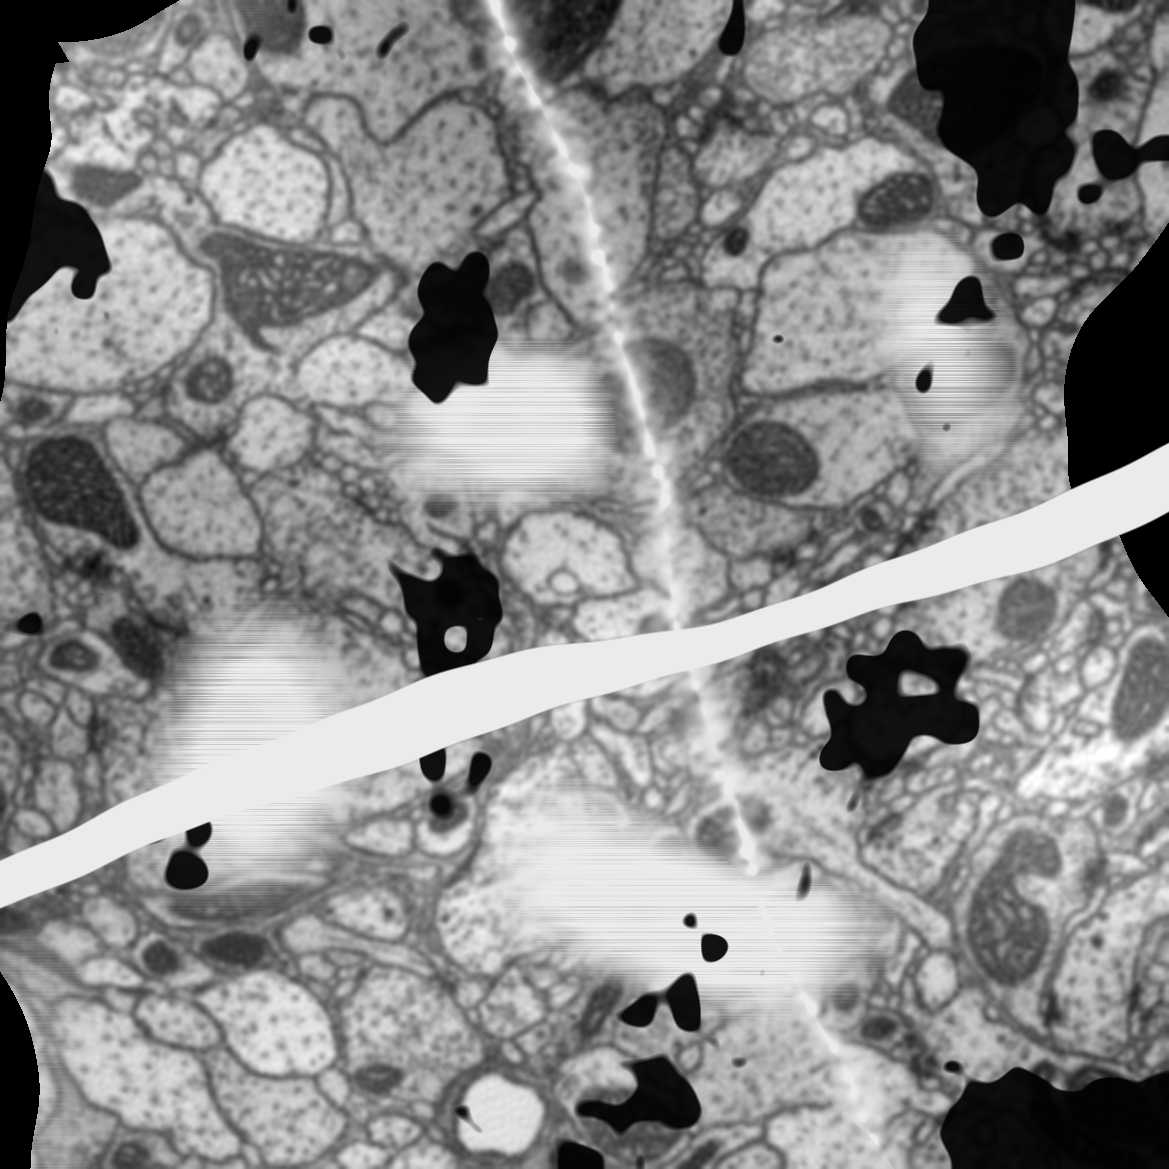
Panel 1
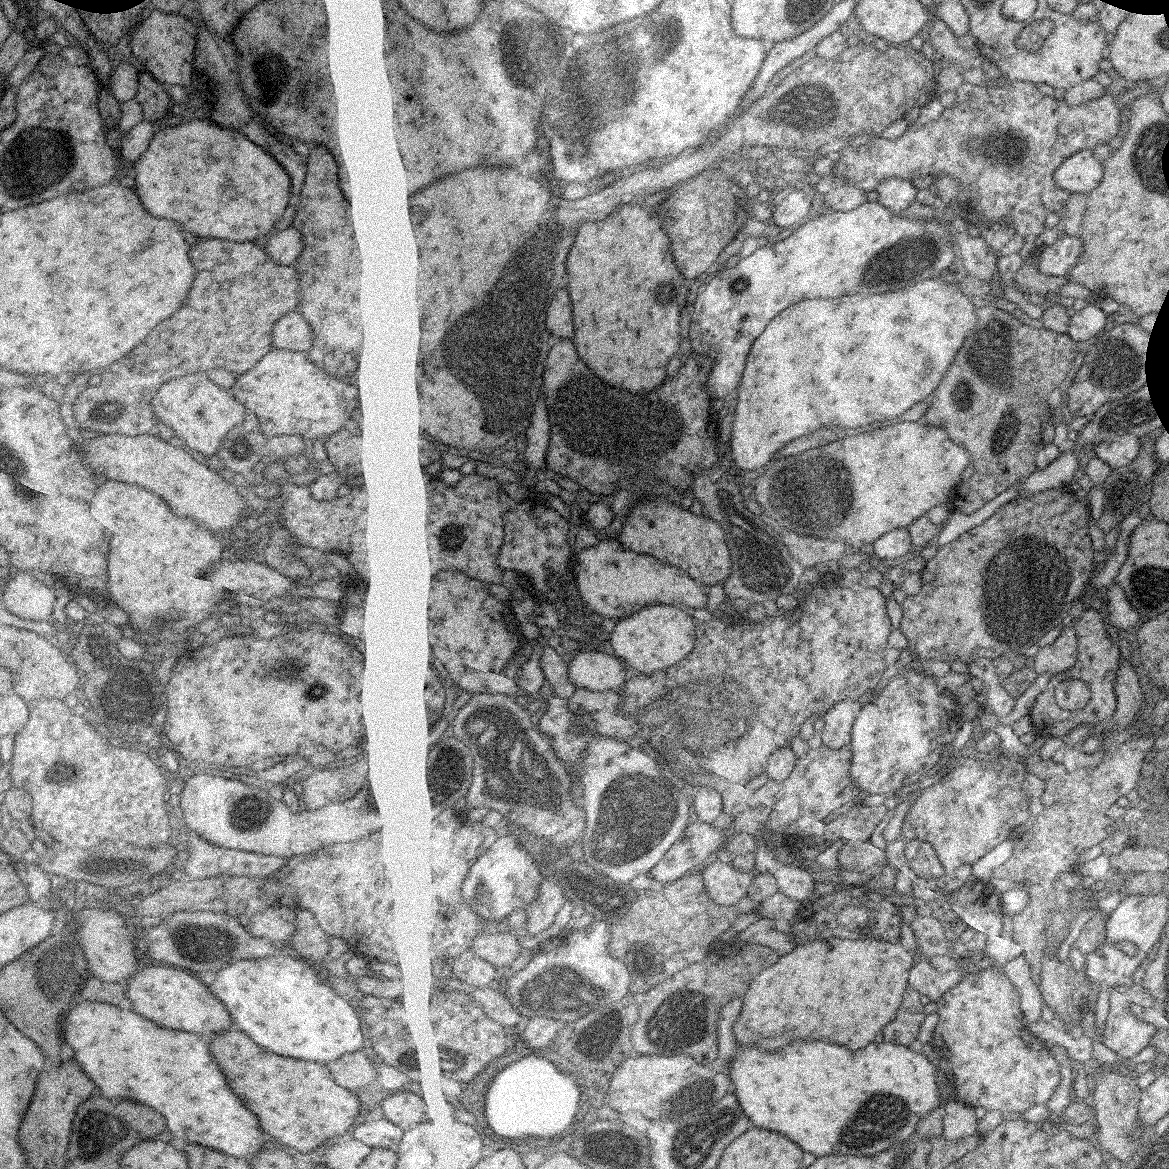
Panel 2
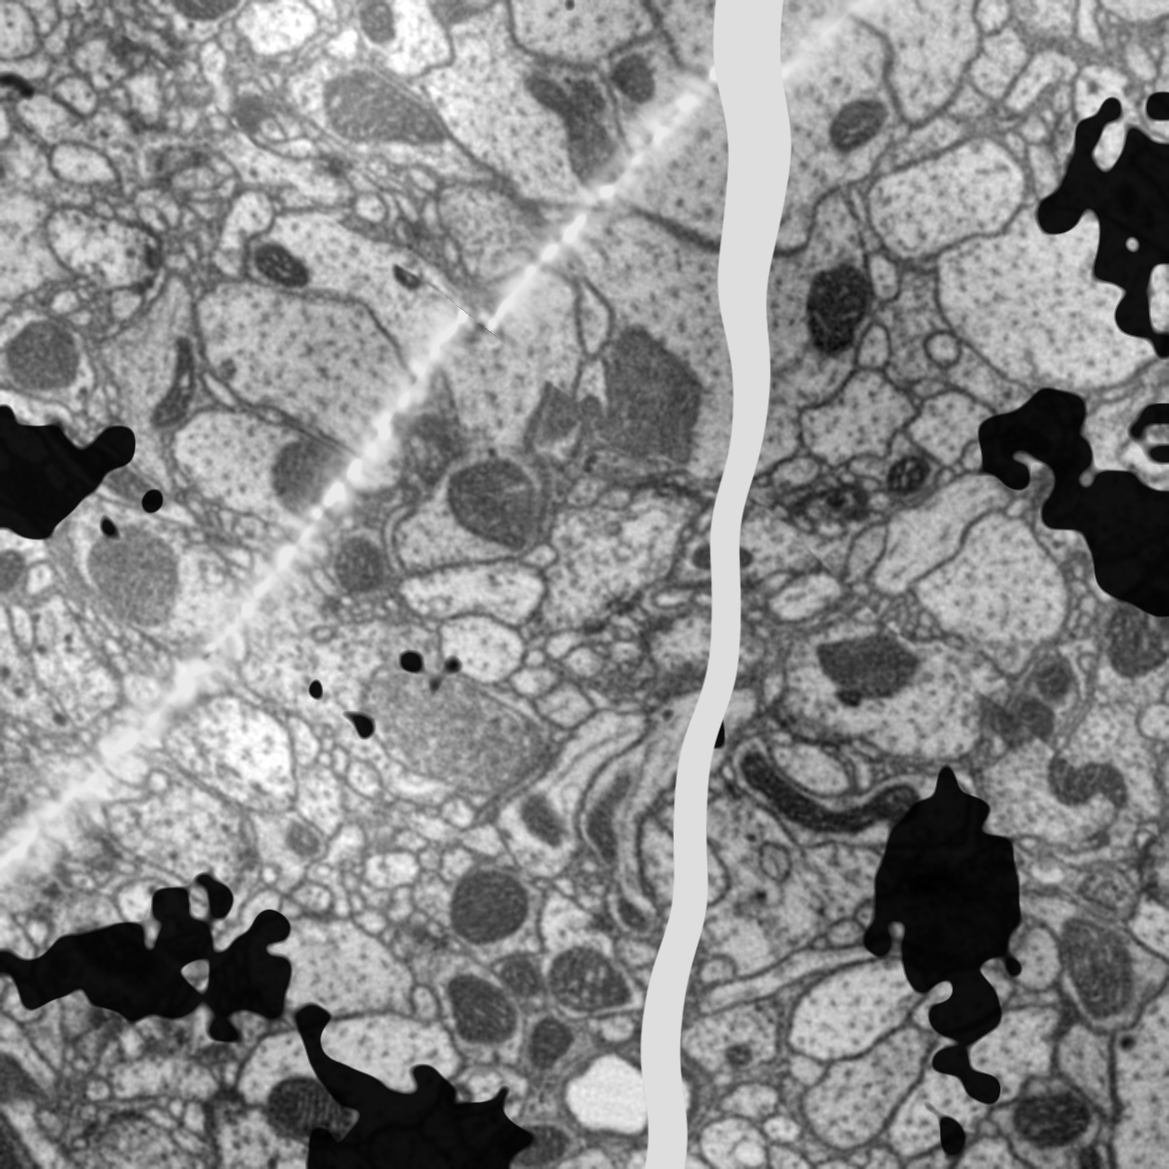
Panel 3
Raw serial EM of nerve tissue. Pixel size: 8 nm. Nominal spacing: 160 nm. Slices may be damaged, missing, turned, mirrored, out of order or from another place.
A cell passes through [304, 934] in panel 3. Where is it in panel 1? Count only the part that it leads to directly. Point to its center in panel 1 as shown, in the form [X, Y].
[783, 1056]

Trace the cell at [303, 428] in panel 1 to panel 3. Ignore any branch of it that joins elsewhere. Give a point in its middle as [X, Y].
[945, 424]

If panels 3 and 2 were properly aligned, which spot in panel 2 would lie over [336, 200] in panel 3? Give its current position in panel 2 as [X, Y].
[841, 194]

